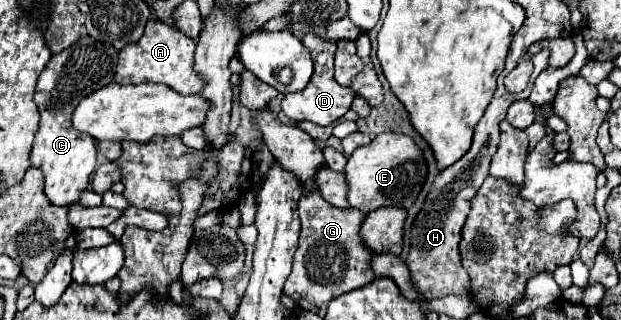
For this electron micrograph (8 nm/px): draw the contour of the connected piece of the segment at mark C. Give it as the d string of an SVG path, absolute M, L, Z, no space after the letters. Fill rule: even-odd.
M86 36L74 42L70 48L54 54L38 78L34 102L40 110L40 126L30 160L32 166L38 166L44 172L44 190L54 204L74 204L78 202L78 194L88 188L90 174L96 168L96 140L72 126L72 112L84 96L114 82L116 62L118 50L114 50L114 46Z

